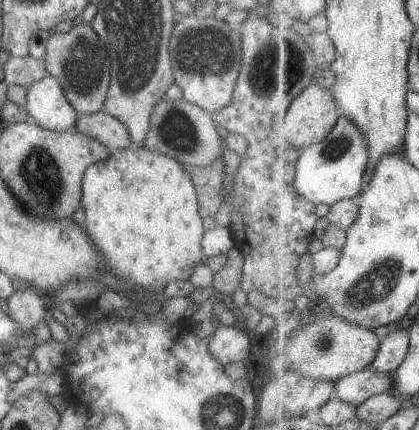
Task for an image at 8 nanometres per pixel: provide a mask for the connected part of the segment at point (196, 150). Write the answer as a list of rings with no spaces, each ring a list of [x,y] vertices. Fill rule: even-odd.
[[[163,97],[155,106],[149,116],[149,127],[141,145],[155,153],[172,157],[181,165],[205,167],[212,164],[223,153],[223,141],[217,135],[213,126],[214,120],[209,112],[186,102],[182,97],[175,101],[164,101]]]

